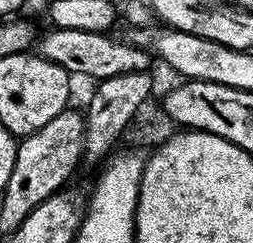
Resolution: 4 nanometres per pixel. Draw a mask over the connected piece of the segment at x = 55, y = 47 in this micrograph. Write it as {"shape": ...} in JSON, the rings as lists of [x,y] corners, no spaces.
{"shape":[[[73,29],[47,30],[48,34],[41,36],[38,41],[39,56],[47,61],[58,63],[69,75],[76,73],[80,77],[96,77],[102,82],[107,77],[126,75],[127,73],[142,73],[149,68],[149,50],[129,43],[127,40],[115,41],[108,33],[95,33],[94,31],[74,31]]]}

